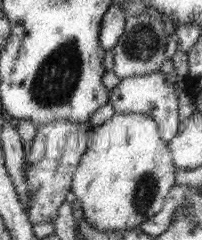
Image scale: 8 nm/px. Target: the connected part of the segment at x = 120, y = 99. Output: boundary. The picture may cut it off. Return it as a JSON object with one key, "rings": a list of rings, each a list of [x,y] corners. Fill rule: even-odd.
{"rings":[[[149,74],[121,79],[121,82],[110,91],[109,102],[113,105],[115,114],[135,113],[151,116],[159,127],[161,139],[168,143],[181,129],[177,96],[174,86],[169,86],[163,78]]]}

